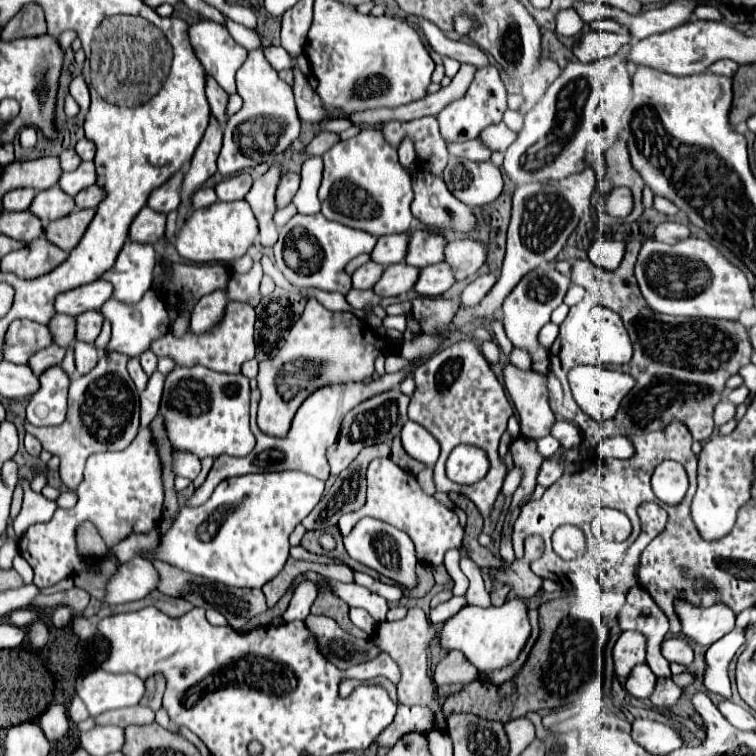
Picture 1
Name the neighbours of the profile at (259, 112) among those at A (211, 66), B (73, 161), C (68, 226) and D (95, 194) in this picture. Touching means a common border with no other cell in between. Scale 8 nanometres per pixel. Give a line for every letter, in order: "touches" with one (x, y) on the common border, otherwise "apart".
A: touches (236, 72)
B: apart
C: apart
D: apart

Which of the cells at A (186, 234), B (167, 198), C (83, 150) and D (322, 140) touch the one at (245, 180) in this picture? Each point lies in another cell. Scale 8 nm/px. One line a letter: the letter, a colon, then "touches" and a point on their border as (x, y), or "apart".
A: touches (230, 201)
B: apart
C: apart
D: apart

